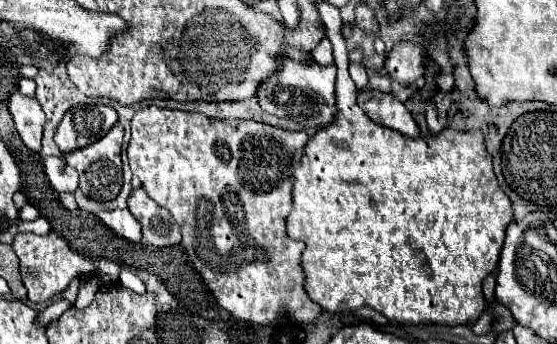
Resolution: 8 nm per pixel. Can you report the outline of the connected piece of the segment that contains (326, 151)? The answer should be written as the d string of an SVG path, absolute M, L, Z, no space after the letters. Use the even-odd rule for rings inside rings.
M327 31L327 35L329 35L329 41L333 45L333 57L335 57L337 67L335 95L339 101L339 111L327 127L321 127L311 137L311 141L305 149L305 157L301 159L301 165L295 171L295 181L293 181L293 211L287 217L287 235L291 239L303 241L307 245L305 253L303 253L303 269L307 273L305 289L307 289L309 297L317 305L321 305L325 311L333 311L333 313L341 313L345 309L355 311L363 305L369 305L375 311L383 313L387 319L397 321L397 323L405 323L405 325L475 323L487 307L485 297L483 297L483 281L499 269L499 253L503 247L505 229L513 221L513 203L497 185L497 177L495 177L493 165L491 165L491 155L485 149L483 133L479 133L477 129L475 131L443 129L441 133L431 135L431 137L411 139L411 137L405 137L405 135L391 131L387 127L373 125L373 121L369 121L369 117L365 117L363 109L359 109L355 103L355 89L353 89L353 81L349 77L349 58L345 39L341 37L341 33L333 33L333 31Z

